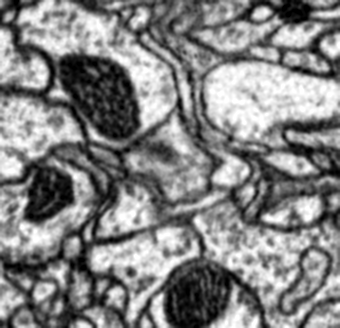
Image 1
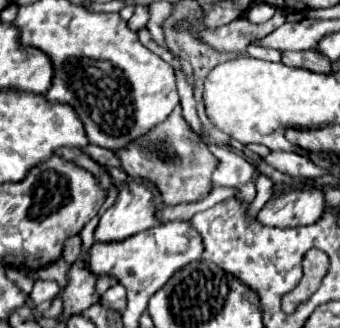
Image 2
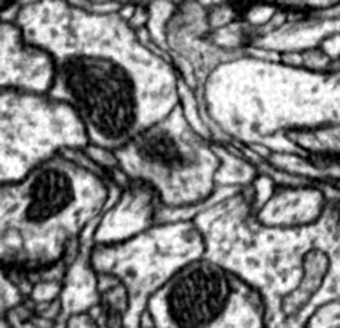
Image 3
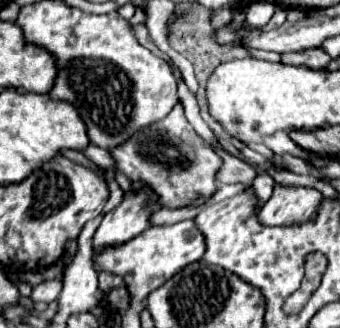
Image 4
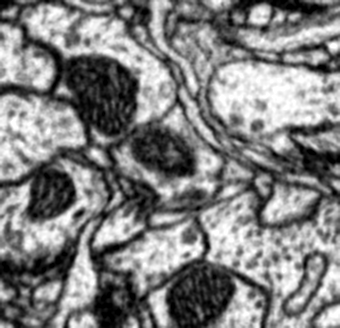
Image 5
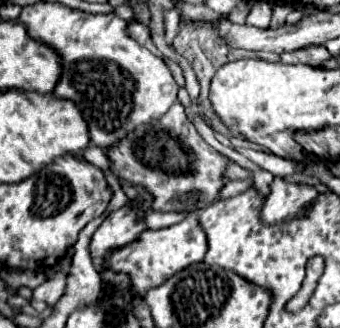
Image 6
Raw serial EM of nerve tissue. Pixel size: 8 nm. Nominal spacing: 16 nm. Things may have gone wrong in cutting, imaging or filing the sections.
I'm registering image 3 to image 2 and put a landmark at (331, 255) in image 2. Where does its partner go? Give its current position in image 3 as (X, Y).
(331, 255)

